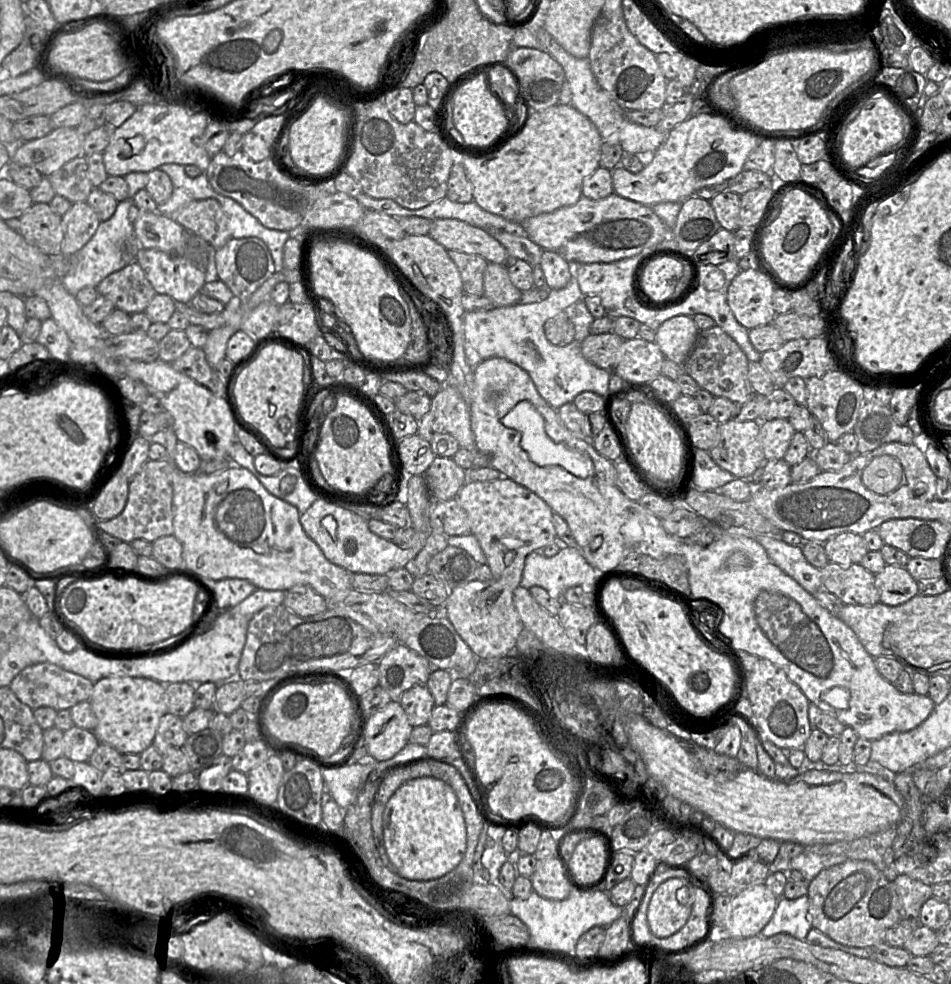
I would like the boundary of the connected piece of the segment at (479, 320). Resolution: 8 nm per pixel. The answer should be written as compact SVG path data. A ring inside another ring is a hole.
M572 268L568 284L562 289L551 289L542 302L496 307L486 312L467 312L464 317L465 358L471 367L477 367L482 361L494 357L516 364L530 375L538 393L556 410L573 402L584 391L595 392L604 397L612 393L609 392L611 371L592 364L581 352L581 343L590 335L590 326L594 319L583 300L576 270ZM562 311L567 312L574 325L575 337L568 345L555 346L547 340L544 324Z

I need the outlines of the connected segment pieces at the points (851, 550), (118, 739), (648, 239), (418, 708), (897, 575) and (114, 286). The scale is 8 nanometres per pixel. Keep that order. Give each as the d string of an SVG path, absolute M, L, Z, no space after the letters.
M852 532L840 533L823 545L828 560L841 566L859 564L868 552L863 535Z
M102 678L94 683L90 704L97 717L93 731L97 739L122 755L140 755L150 747L161 718L168 713L166 685L150 678Z
M616 193L600 200L582 196L573 206L528 218L520 224L527 236L543 250L559 254L567 262L583 264L612 263L633 257L663 242L670 234L652 207Z
M415 685L398 699L412 727L427 725L435 707L434 698L426 685Z
M886 564L875 574L875 586L880 594L880 602L897 606L918 594L918 582L910 575L906 567Z
M137 262L111 273L96 287L99 295L108 298L116 309L129 315L145 312L156 292Z

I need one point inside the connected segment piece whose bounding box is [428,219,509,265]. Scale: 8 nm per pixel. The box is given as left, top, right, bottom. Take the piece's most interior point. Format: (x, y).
(452, 234)

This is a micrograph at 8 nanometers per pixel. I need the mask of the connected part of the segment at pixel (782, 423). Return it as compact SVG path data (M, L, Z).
M788 419L761 421L760 443L766 460L783 459L795 432Z

